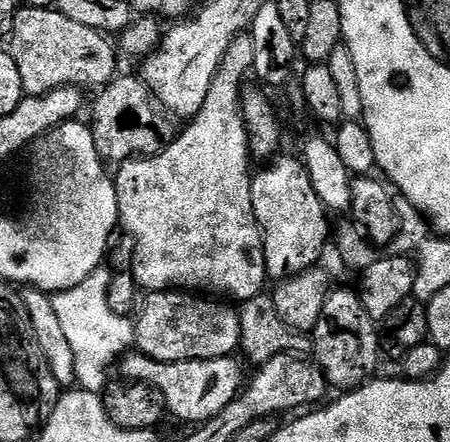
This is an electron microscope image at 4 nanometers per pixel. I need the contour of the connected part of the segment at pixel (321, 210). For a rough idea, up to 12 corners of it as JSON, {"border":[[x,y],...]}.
{"border":[[297,157],[250,179],[266,272],[315,269],[328,209]]}

